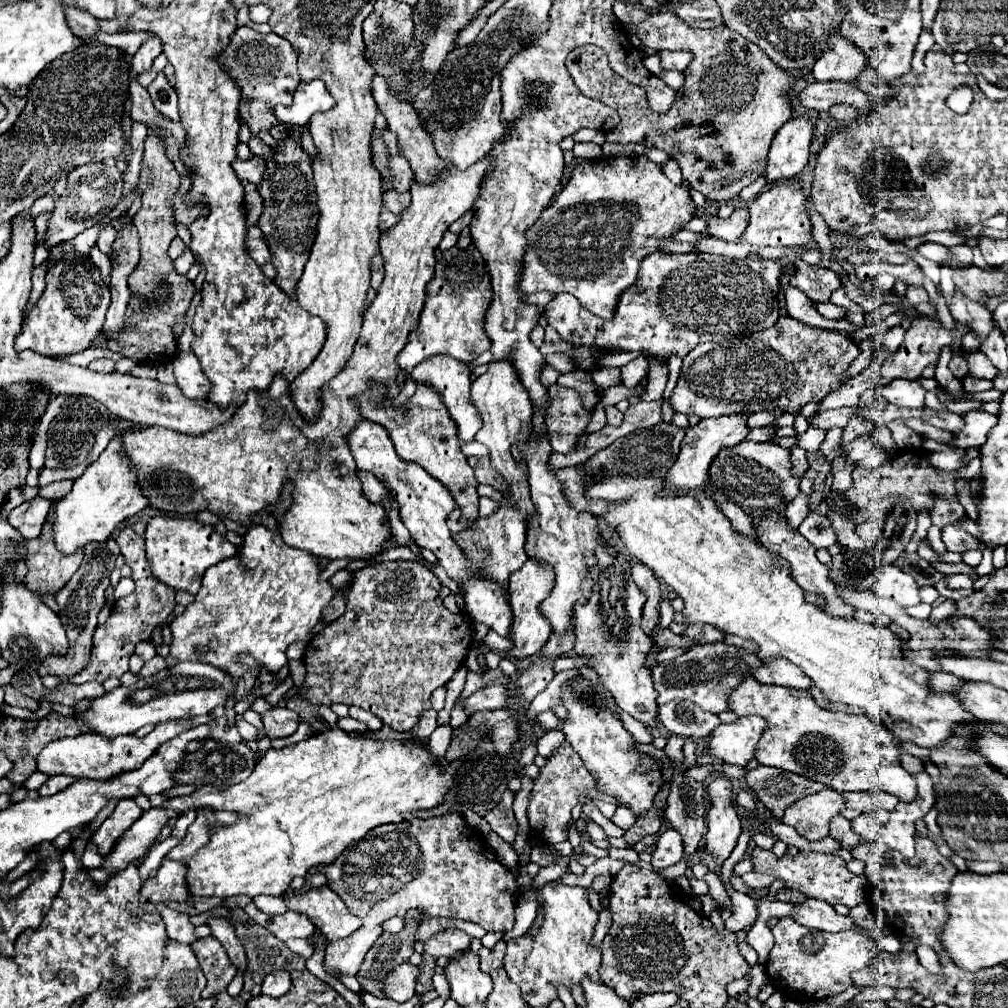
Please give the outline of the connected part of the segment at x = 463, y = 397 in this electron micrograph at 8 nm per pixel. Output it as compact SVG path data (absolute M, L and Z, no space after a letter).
M439 356L439 358L429 358L427 362L421 362L419 366L415 366L415 370L411 372L413 380L419 380L423 384L427 384L429 388L433 388L437 394L441 394L443 404L451 416L451 420L457 424L457 434L461 442L473 442L475 434L479 432L479 428L483 426L483 418L477 410L477 406L471 402L469 392L471 392L471 370L467 368L465 362L459 362L455 358L447 358L447 356Z

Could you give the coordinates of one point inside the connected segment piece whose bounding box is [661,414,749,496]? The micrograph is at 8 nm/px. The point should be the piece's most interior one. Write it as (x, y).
(702, 443)

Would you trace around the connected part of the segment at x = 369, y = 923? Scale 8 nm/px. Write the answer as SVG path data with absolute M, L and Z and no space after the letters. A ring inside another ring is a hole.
M441 814L425 820L407 818L407 822L401 822L399 826L379 826L379 830L371 830L371 834L365 834L359 842L347 846L347 850L343 850L335 862L311 868L307 878L317 872L327 876L327 886L337 892L347 906L377 906L377 910L369 910L363 916L363 926L351 934L351 938L327 944L323 966L333 978L339 978L341 974L355 974L373 942L381 936L383 922L391 916L405 918L409 910L419 910L425 918L443 916L469 920L487 932L509 932L515 926L515 906L521 894L517 876L497 858L495 850L485 842L485 836L471 828L461 814Z

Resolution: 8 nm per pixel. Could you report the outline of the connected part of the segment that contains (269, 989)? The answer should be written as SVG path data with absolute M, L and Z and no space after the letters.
M285 970L271 972L263 980L263 994L265 996L281 996L289 990L289 974Z

